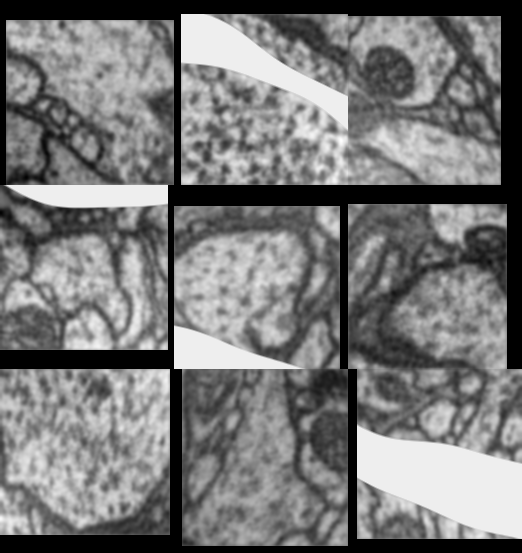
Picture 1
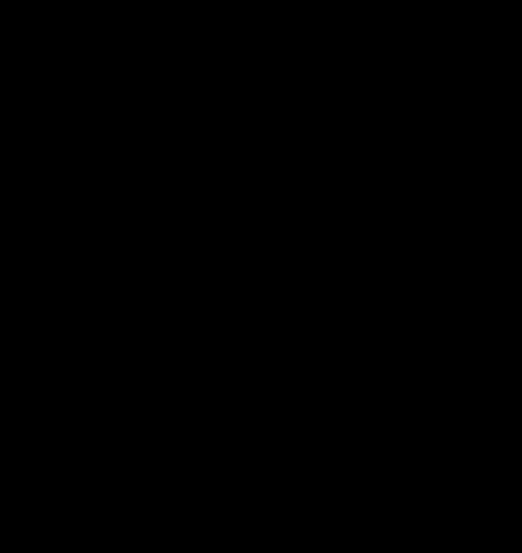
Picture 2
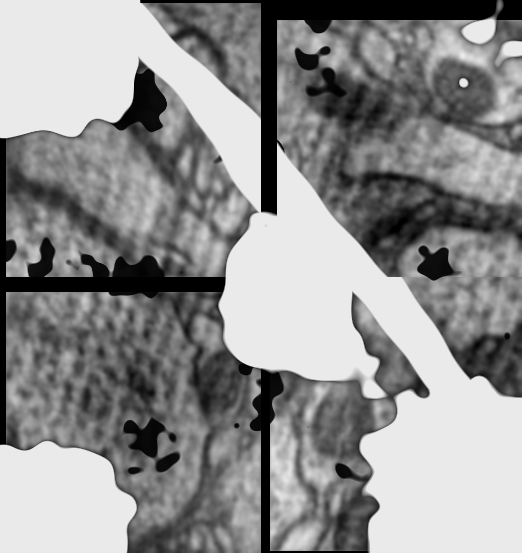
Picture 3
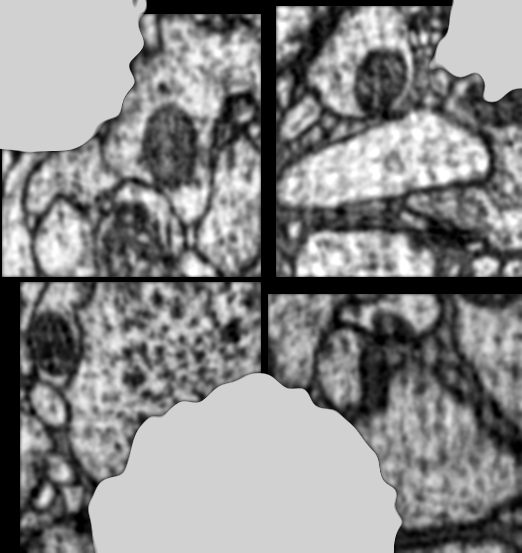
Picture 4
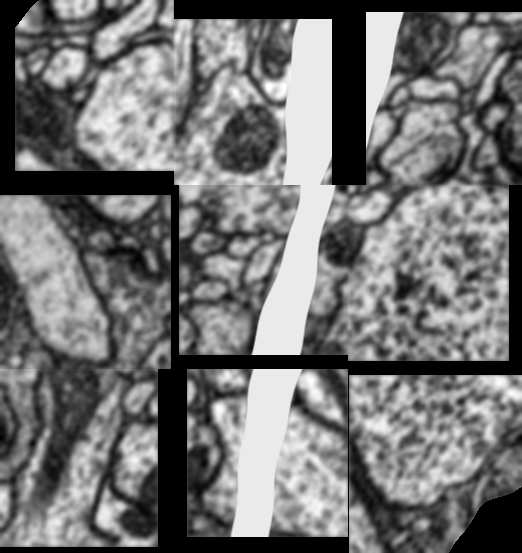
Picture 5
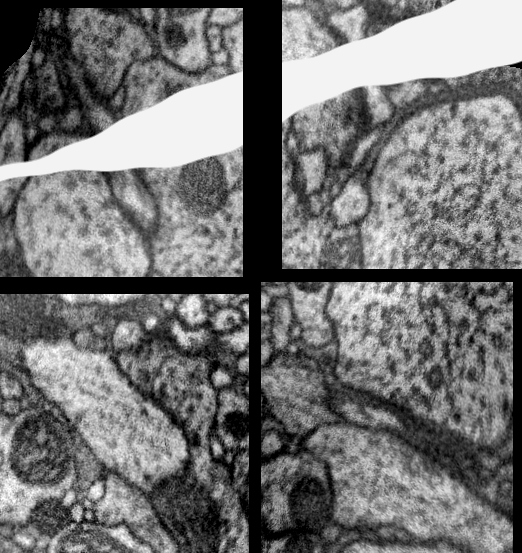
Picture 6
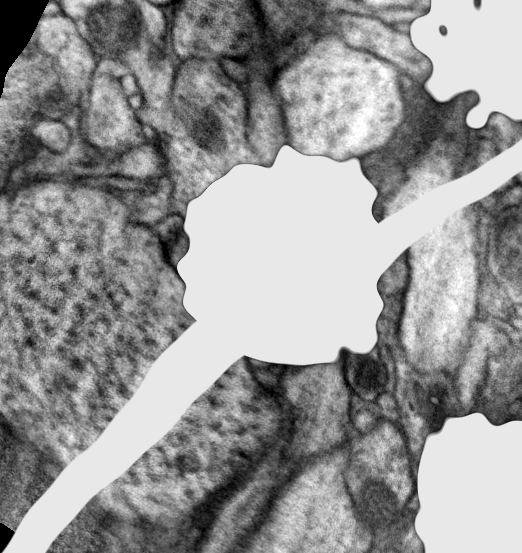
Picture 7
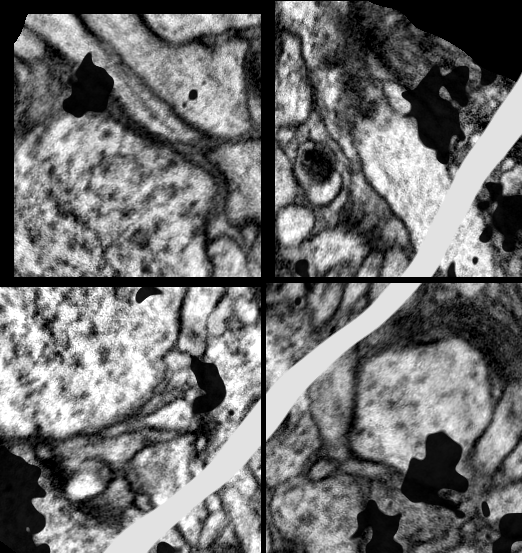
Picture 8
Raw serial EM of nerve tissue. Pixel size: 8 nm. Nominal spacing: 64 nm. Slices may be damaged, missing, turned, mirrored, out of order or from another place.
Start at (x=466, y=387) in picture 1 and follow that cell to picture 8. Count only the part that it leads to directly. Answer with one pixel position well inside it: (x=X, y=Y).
(x=295, y=226)

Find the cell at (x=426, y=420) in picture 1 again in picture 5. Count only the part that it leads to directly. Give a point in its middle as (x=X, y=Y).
(x=221, y=266)

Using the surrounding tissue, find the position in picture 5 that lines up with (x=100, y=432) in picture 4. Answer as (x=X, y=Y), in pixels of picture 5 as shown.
(x=424, y=219)

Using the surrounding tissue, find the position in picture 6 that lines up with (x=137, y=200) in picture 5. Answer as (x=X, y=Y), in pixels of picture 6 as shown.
(x=131, y=271)

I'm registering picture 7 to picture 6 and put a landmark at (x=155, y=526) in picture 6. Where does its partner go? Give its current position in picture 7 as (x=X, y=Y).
(x=467, y=379)

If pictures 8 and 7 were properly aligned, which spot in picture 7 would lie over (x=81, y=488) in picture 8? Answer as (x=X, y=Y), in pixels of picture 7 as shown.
(x=44, y=129)

